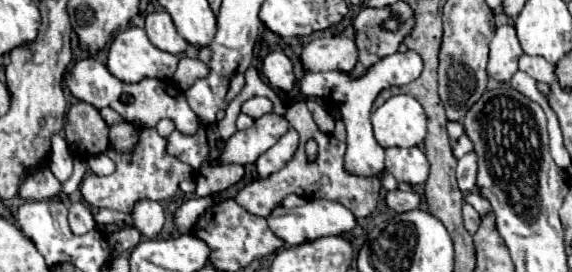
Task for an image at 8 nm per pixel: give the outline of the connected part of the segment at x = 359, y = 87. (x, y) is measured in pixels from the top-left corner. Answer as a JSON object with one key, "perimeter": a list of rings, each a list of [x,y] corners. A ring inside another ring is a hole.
{"perimeter":[[[407,50],[407,52],[395,52],[391,56],[381,58],[379,62],[375,62],[371,68],[367,68],[367,72],[363,76],[351,76],[347,72],[305,72],[303,78],[299,80],[299,90],[305,96],[317,96],[317,98],[325,98],[329,104],[333,102],[335,106],[339,104],[339,112],[341,118],[345,122],[347,128],[347,152],[345,152],[345,168],[351,174],[359,174],[359,176],[377,176],[385,166],[385,152],[379,146],[379,142],[373,136],[371,130],[371,106],[377,98],[377,94],[383,88],[391,88],[391,86],[403,86],[413,82],[415,78],[421,76],[423,70],[423,62],[419,58],[419,54]]]}

